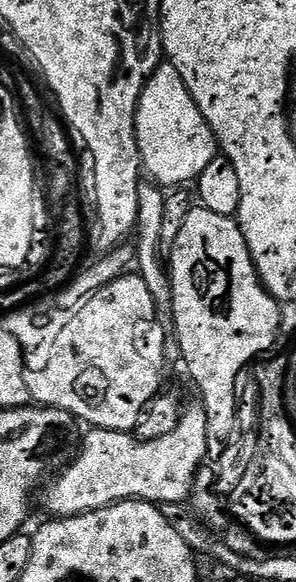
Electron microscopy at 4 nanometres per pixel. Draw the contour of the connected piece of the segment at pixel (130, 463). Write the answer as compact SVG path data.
M195 402L183 409L178 426L166 434L166 438L137 440L132 432L115 432L105 428L92 428L84 436L84 445L76 456L76 461L53 482L44 496L48 507L47 515L52 518L77 516L90 510L105 508L118 500L149 500L157 506L166 502L184 504L191 497L196 482L196 474L208 460L208 423L203 403Z

